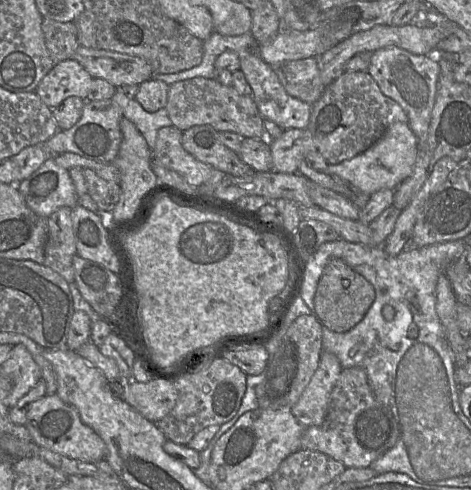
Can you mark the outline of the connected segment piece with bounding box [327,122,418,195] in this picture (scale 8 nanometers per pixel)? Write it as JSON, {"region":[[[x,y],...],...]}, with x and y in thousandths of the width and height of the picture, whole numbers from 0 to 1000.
{"region":[[[839,249],[807,284],[766,314],[715,337],[696,337],[694,351],[743,371],[764,390],[790,398],[811,386],[839,388],[877,349],[887,310],[887,284],[866,251]]]}

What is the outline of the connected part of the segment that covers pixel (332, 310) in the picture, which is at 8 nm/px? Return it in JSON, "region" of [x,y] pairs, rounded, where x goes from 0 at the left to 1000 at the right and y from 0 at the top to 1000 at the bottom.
{"region":[[[703,529],[673,582],[662,639],[688,669],[735,676],[764,657],[796,612],[796,590],[769,561],[724,529]]]}

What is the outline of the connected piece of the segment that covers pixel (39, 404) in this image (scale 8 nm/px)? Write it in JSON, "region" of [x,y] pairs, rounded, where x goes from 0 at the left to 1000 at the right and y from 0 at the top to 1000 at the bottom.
{"region":[[[119,802],[98,806],[64,827],[53,869],[81,910],[140,933],[178,943],[206,943],[225,933],[227,912],[214,892],[172,859],[157,829],[134,820]]]}

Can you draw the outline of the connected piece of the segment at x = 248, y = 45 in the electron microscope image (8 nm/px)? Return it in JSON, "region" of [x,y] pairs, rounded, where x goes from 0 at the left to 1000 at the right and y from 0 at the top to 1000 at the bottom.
{"region":[[[452,65],[431,86],[431,94],[433,112],[425,133],[369,151],[329,151],[327,159],[346,165],[357,176],[414,157],[454,161],[456,124],[461,116],[478,104],[497,104],[505,110],[510,143],[518,149],[522,163],[535,180],[535,200],[558,243],[586,251],[601,265],[654,261],[662,212],[624,200],[607,188],[575,133],[552,116],[550,90],[533,67],[520,67],[507,73],[473,73]]]}

